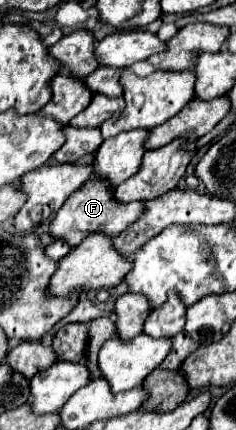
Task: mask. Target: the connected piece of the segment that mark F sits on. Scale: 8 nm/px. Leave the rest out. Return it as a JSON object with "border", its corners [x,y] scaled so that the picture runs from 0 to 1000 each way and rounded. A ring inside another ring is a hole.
{"border":[[[403,414],[369,423],[335,447],[284,460],[284,470],[258,479],[258,488],[233,498],[216,516],[216,544],[233,553],[284,558],[301,572],[326,572],[335,563],[352,563],[360,549],[377,549],[386,540],[445,540],[462,549],[496,549],[504,540],[521,540],[521,530],[564,521],[606,498],[606,488],[614,488],[614,470],[513,474],[487,465],[470,428],[453,419]]]}

